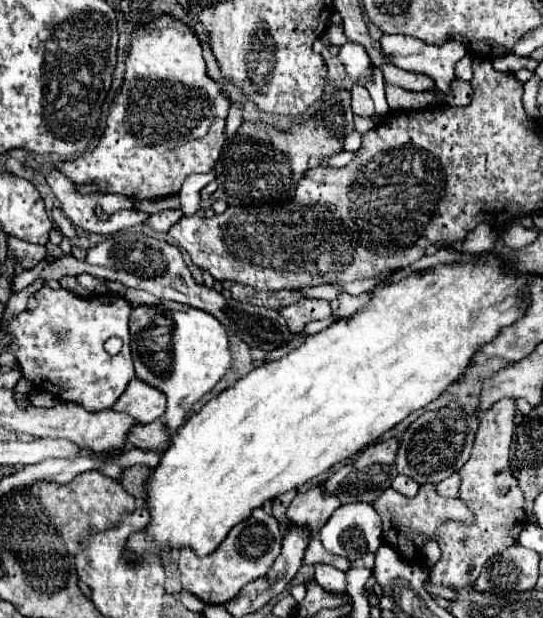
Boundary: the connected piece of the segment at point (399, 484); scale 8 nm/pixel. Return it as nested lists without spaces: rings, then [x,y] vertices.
[[[400,474],[400,476],[392,482],[392,488],[394,488],[396,492],[400,492],[402,496],[416,496],[420,486],[418,486],[414,480],[410,480],[410,478],[406,478],[406,476]]]

